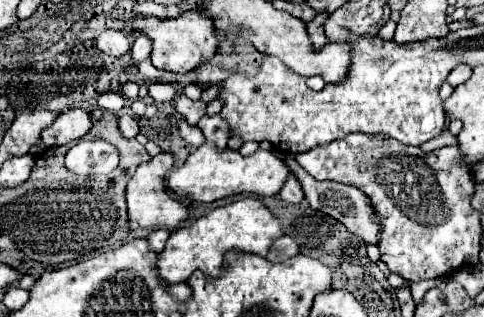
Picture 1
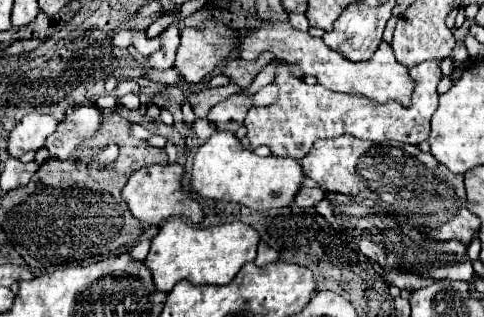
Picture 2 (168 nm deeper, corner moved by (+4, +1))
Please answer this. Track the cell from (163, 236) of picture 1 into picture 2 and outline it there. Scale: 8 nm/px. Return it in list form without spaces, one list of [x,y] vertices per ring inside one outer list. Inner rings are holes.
[[[141,239],[137,245],[133,245],[131,247],[131,251],[129,251],[129,255],[131,255],[131,259],[135,259],[135,261],[143,261],[145,257],[147,257],[147,253],[149,253],[149,239]]]

